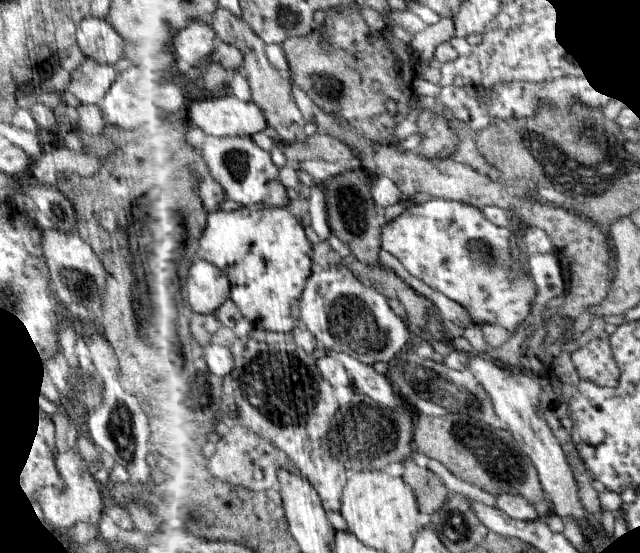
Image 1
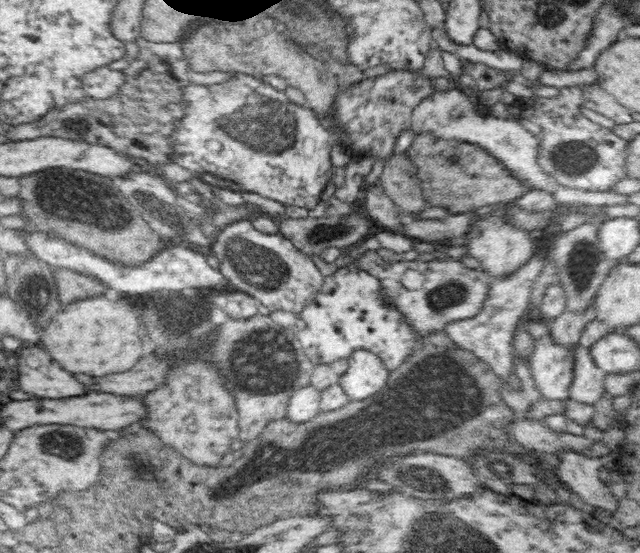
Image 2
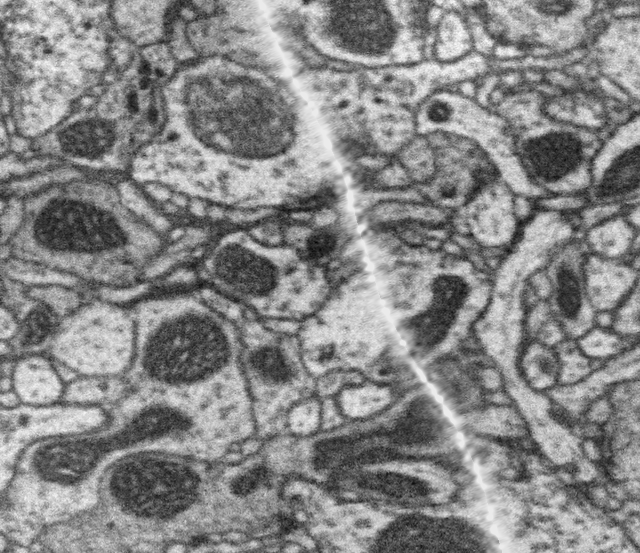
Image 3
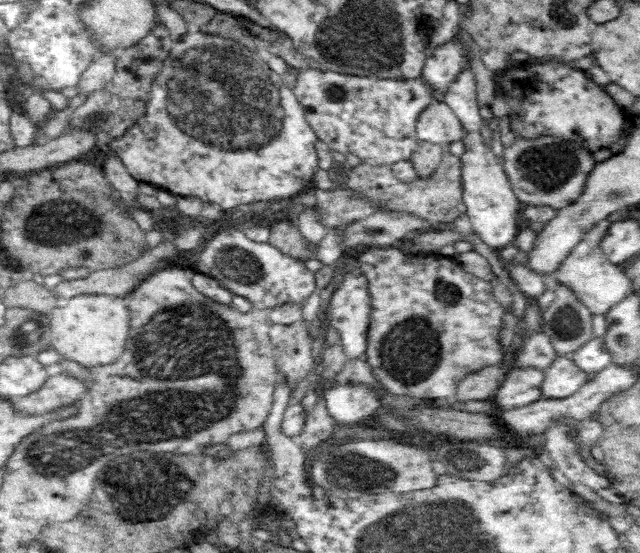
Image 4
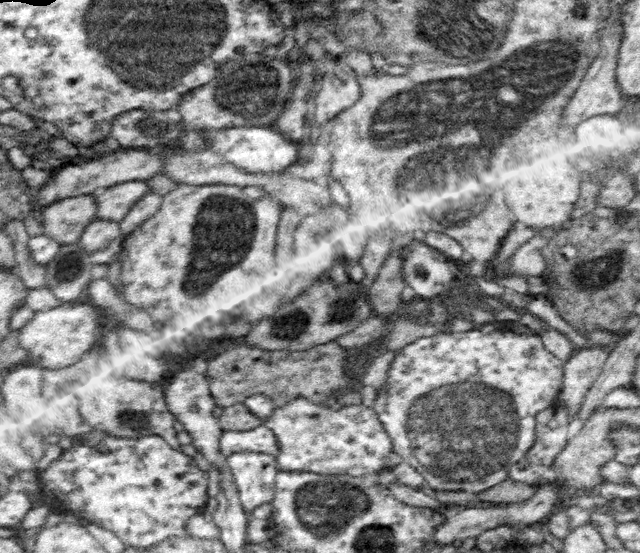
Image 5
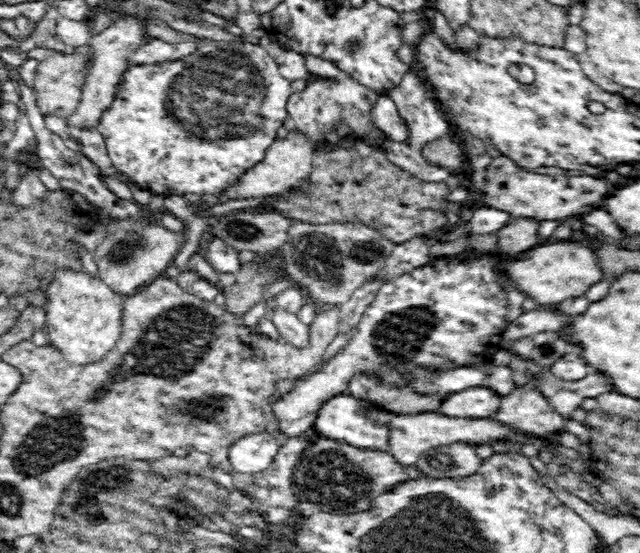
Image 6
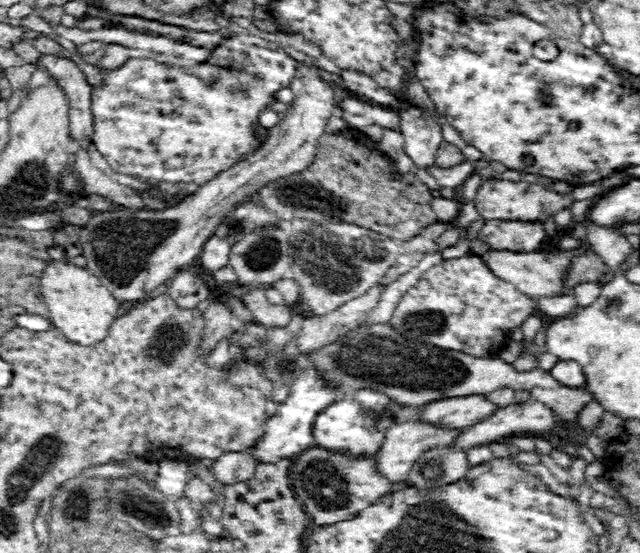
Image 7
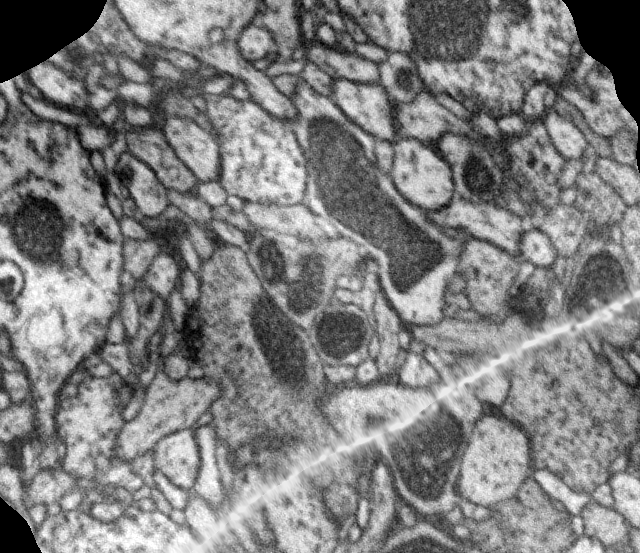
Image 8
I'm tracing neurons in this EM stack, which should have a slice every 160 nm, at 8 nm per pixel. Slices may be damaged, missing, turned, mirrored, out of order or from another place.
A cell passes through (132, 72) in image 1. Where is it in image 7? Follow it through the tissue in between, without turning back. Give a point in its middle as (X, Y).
(464, 413)

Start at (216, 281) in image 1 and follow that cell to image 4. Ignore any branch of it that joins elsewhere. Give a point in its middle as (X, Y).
(349, 403)

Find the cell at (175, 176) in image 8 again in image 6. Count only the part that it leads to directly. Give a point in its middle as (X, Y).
(517, 238)

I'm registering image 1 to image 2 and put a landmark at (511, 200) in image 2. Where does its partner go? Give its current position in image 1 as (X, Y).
(285, 86)

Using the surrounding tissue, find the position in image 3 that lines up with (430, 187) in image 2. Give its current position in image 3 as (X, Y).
(442, 170)

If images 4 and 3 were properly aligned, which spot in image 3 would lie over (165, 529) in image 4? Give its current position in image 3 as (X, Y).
(168, 537)

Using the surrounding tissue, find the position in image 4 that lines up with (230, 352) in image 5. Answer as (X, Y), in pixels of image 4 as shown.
(429, 223)

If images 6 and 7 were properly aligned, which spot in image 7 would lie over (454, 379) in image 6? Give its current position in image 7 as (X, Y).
(468, 376)

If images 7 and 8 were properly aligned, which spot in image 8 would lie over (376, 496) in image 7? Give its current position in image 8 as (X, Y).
(445, 104)

